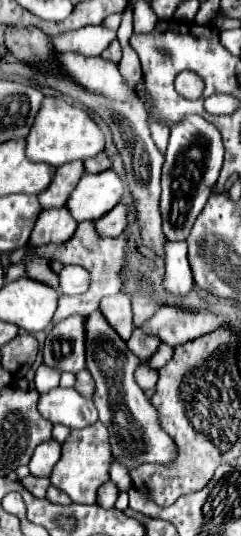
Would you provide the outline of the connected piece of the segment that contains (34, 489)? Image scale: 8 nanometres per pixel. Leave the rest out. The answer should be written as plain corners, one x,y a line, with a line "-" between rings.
28,475
28,477
22,479
22,485
24,485
32,495
44,497
44,495
46,495
46,489
50,487
50,481
48,481
46,477
32,477
32,475

